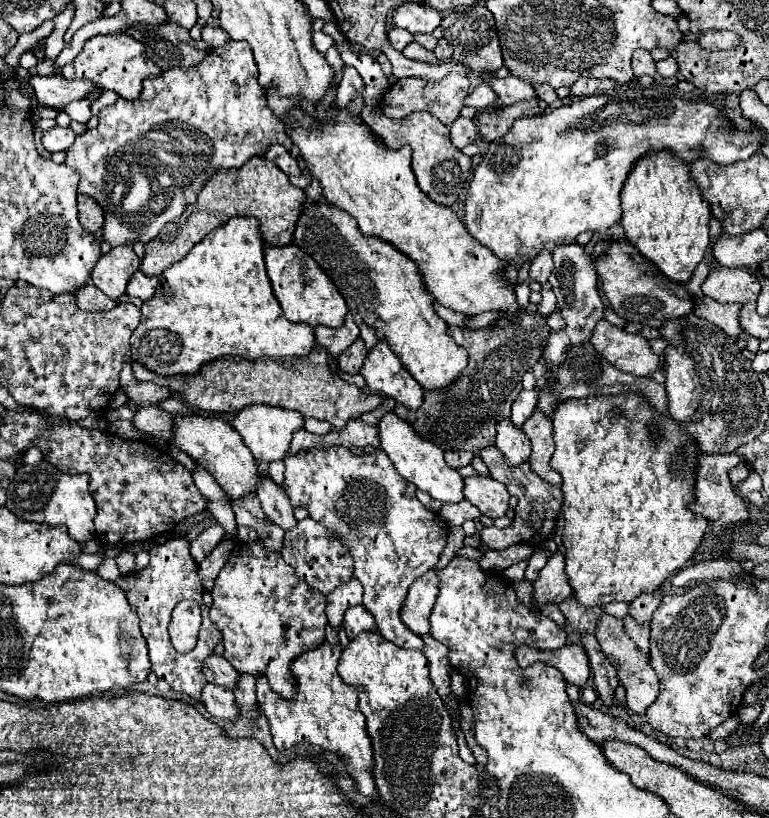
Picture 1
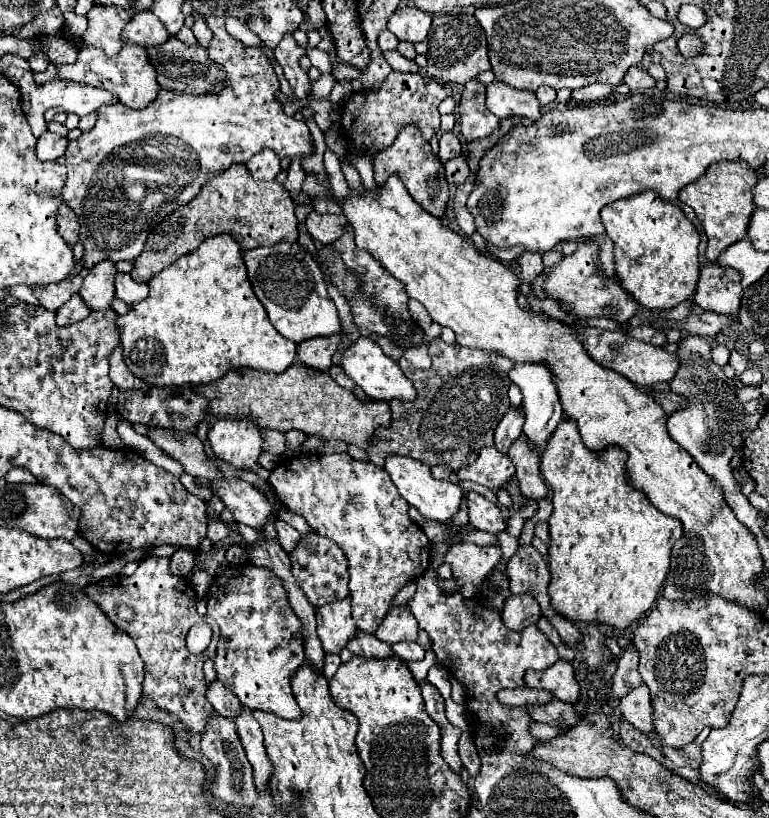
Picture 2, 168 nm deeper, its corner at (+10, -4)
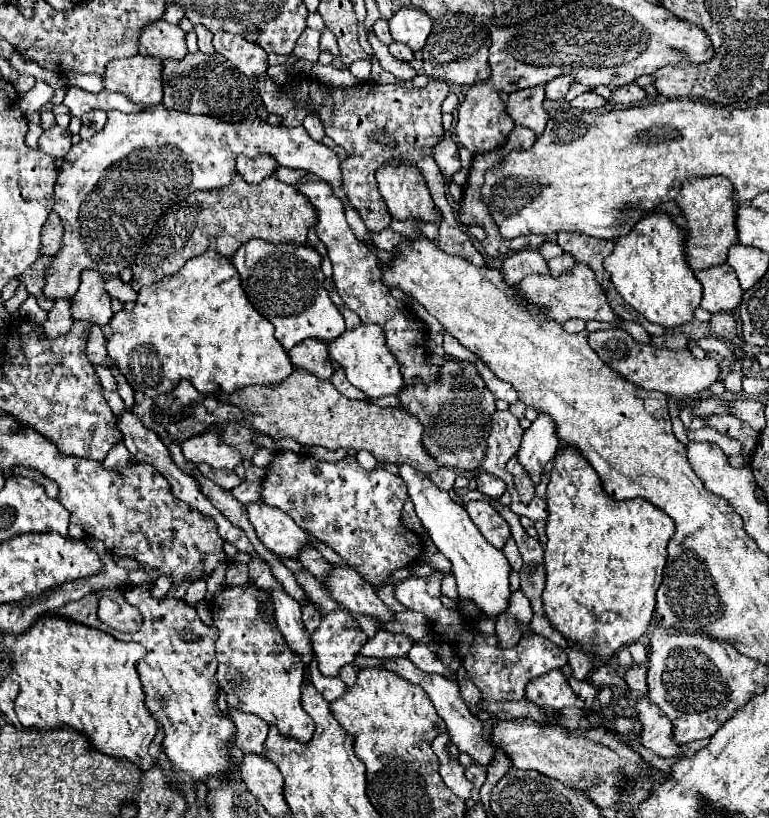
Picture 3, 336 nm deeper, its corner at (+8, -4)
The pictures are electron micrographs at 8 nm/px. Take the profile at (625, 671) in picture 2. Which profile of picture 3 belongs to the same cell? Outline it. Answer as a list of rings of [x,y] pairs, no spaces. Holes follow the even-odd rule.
[[[640,665],[630,667],[624,673],[624,679],[626,679],[626,683],[628,683],[628,687],[632,691],[638,691],[638,693],[646,693],[648,691],[648,685],[646,685],[646,667],[640,667]]]

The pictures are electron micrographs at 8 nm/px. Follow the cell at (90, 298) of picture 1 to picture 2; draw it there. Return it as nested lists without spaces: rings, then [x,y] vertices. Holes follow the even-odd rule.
[[[72,295],[70,301],[66,301],[58,311],[56,311],[56,323],[58,325],[72,325],[76,321],[82,321],[88,315],[88,305],[80,299],[80,295]]]

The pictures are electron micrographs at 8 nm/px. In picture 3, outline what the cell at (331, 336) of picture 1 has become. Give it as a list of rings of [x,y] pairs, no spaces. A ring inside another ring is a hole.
[[[306,339],[302,343],[298,343],[296,347],[292,347],[288,351],[290,361],[294,367],[306,369],[308,373],[316,375],[318,379],[330,379],[334,369],[328,357],[328,347],[324,341],[318,339]]]

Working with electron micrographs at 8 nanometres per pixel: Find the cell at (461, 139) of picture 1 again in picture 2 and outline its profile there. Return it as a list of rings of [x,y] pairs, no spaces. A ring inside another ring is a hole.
[[[448,131],[440,137],[440,151],[438,151],[438,157],[446,163],[448,159],[454,159],[462,153],[462,143],[458,139],[458,135],[454,131]]]

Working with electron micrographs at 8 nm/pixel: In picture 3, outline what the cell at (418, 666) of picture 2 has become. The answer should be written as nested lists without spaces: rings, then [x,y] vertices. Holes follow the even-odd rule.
[[[406,657],[390,659],[390,661],[384,661],[384,663],[388,665],[388,669],[390,669],[390,671],[398,673],[400,677],[408,679],[408,681],[410,681],[410,683],[414,683],[414,685],[420,685],[420,687],[426,691],[426,695],[430,697],[430,701],[432,701],[432,705],[434,705],[436,713],[446,721],[448,735],[450,735],[452,743],[454,743],[462,753],[470,755],[470,757],[472,757],[472,761],[474,761],[476,765],[480,765],[480,767],[488,769],[488,765],[494,761],[496,751],[494,751],[494,749],[492,749],[492,745],[484,739],[482,723],[480,723],[472,713],[470,713],[470,709],[468,709],[468,707],[466,707],[466,703],[462,701],[460,691],[458,691],[458,683],[454,683],[454,681],[450,681],[450,679],[444,679],[444,677],[440,677],[440,675],[434,675],[434,673],[424,673],[424,671],[420,671],[420,669],[418,669],[418,667],[414,667],[414,663],[412,663],[410,659],[406,659]]]

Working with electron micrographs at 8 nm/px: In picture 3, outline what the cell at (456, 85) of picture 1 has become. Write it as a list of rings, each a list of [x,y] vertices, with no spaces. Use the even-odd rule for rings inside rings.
[[[262,75],[256,79],[256,89],[258,89],[258,95],[262,97],[266,111],[282,119],[280,125],[298,127],[302,125],[306,115],[314,113],[322,121],[326,135],[332,137],[336,145],[342,145],[346,149],[348,159],[342,171],[342,189],[346,191],[350,205],[358,211],[360,219],[366,223],[370,233],[384,231],[392,219],[378,191],[376,169],[384,165],[414,165],[424,175],[424,181],[430,187],[432,199],[442,213],[438,247],[444,253],[458,255],[476,267],[486,265],[484,257],[476,251],[470,237],[460,229],[460,223],[454,219],[452,207],[446,201],[446,187],[444,187],[442,175],[438,173],[438,167],[434,159],[430,157],[432,147],[440,143],[444,137],[440,105],[450,93],[444,81],[430,79],[428,85],[424,87],[406,87],[402,83],[378,85],[378,83],[366,81],[356,87],[340,89],[340,87],[326,87],[318,83],[316,79],[304,77],[304,75],[290,77],[284,85],[276,85],[268,75]]]

